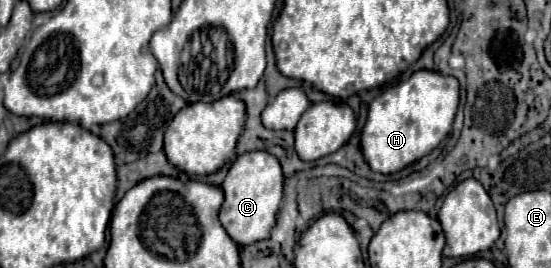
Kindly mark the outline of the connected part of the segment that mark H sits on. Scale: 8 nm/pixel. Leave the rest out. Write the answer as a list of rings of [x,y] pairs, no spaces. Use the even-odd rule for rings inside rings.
[[[415,71],[407,81],[399,81],[387,87],[381,95],[377,95],[371,101],[367,123],[361,131],[361,151],[369,167],[375,173],[391,175],[431,153],[451,131],[457,105],[459,105],[459,81],[455,77],[443,77],[437,71]]]

